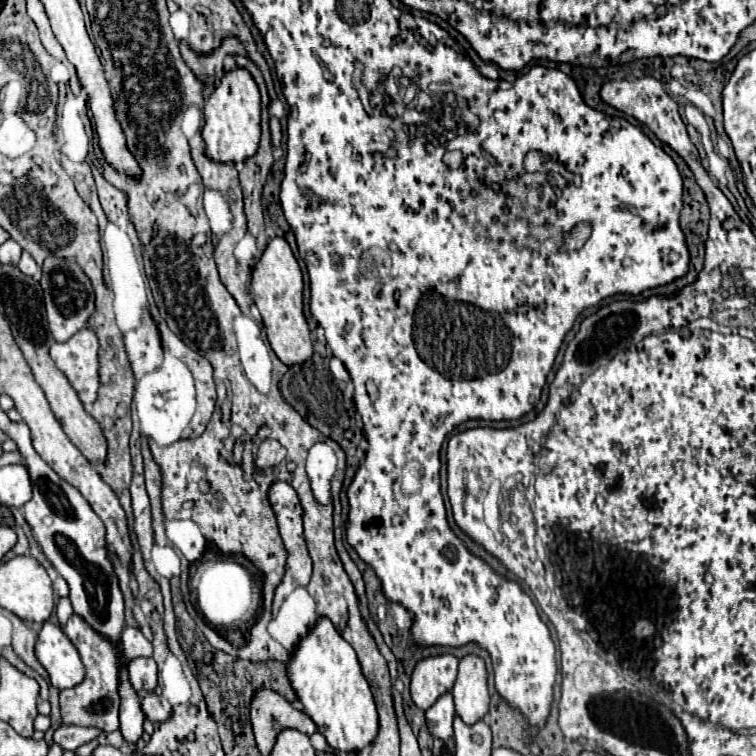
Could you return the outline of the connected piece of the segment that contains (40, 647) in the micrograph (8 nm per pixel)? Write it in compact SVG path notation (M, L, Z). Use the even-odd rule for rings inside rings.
M45 622L37 634L35 656L47 670L51 686L57 690L73 688L85 678L77 648L63 634L63 630L51 622Z

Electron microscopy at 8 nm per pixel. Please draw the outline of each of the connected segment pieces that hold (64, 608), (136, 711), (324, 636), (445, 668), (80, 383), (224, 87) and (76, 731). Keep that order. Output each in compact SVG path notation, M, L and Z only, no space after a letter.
M65 596L65 598L59 598L57 602L57 618L61 622L61 626L67 622L67 618L73 614L73 606L71 606L71 600Z
M121 670L121 712L119 712L119 720L121 720L121 732L123 738L131 744L135 744L141 734L143 734L143 720L145 714L141 710L139 704L139 696L137 692L131 688L131 684L127 682L127 670Z
M319 618L315 628L297 644L297 650L293 652L291 660L287 662L287 672L291 678L291 686L299 700L305 706L305 714L317 724L319 732L327 738L327 744L337 752L359 752L367 748L379 734L379 716L375 708L375 700L371 694L371 688L361 672L361 666L357 662L355 650L337 634L329 618Z
M437 654L421 658L415 664L415 670L411 674L411 696L421 710L427 710L433 704L433 700L437 700L441 694L453 688L453 680L457 678L457 662L459 660L453 654Z
M91 328L79 330L67 342L53 342L51 358L69 378L83 406L91 410L99 390L99 340Z
M235 66L225 72L205 102L203 140L207 156L221 162L241 162L257 152L261 136L261 94L247 68Z
M63 724L61 728L55 730L53 740L57 744L61 744L63 750L77 750L79 746L99 738L99 734L101 734L101 730L93 728L93 726L67 726L67 724Z

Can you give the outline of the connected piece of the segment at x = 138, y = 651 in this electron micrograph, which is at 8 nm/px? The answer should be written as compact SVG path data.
M125 628L121 634L121 642L123 642L123 650L125 650L127 658L139 658L139 656L149 658L149 656L153 656L151 642L137 628Z

